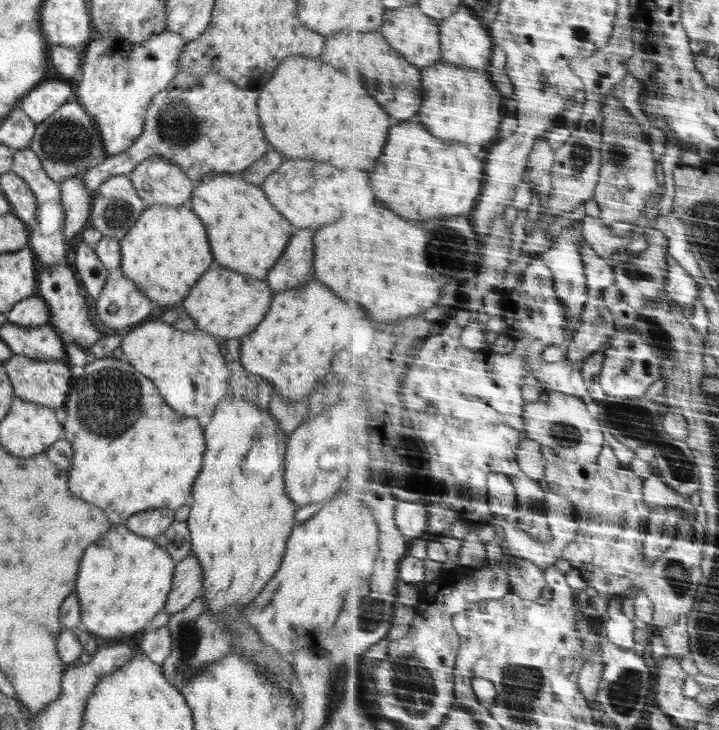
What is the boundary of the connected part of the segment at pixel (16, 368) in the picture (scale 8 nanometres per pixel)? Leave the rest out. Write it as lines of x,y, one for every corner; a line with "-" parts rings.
13,354
8,360
4,361
3,365
13,386
13,393
18,398
46,406
52,410
56,410
56,408
65,404
73,377
66,358
46,361

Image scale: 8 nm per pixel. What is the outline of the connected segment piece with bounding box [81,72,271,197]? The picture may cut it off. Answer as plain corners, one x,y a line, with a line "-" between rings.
207,72
202,76
186,76
184,74
184,84
172,84
170,82
170,88
154,95
145,116
142,134
128,150
120,155
107,156
99,166
94,166
93,169
86,170
81,175
82,182
88,189
88,194
93,197
96,194
96,189
109,177
129,176
137,165
150,157
162,157
168,162
178,165
186,177
189,177
194,183
202,181
202,178
210,175
210,172
237,174
246,171
254,161
257,161
271,148
265,139
257,115
257,98
256,89
242,89
224,78
219,72

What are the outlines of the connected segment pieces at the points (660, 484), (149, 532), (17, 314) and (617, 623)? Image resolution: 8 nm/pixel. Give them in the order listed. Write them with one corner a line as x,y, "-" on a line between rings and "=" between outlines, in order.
650,476
645,480
645,494
646,502
650,502
652,508
680,506
688,514
689,520
696,520
696,509
690,504
691,501
680,496
674,488
670,488
670,485
662,480
662,476
=
160,508
156,510
143,510
133,514
126,522
130,532
142,538
155,539
164,534
166,529
174,522
174,510
=
39,295
18,302
6,315
7,322
24,327
45,325
50,320
50,309
=
613,599
609,608
609,616
603,620
607,637
622,649
634,649
636,646
636,624
624,614
624,604
621,599

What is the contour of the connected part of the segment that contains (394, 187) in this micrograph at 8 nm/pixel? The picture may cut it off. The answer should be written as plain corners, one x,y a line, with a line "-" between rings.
417,119
402,121
395,124
393,128
390,138
392,144
386,146
386,154
380,158
380,164
376,166
376,178
372,182
372,186
376,188
376,196
386,206
390,206
390,200
392,200
392,210
398,210
398,214
412,220
434,220
434,218
460,216
460,214
471,215
477,210
486,186
485,156
482,162
470,150
468,144
454,140
448,142
432,136
432,131
426,130
429,127

